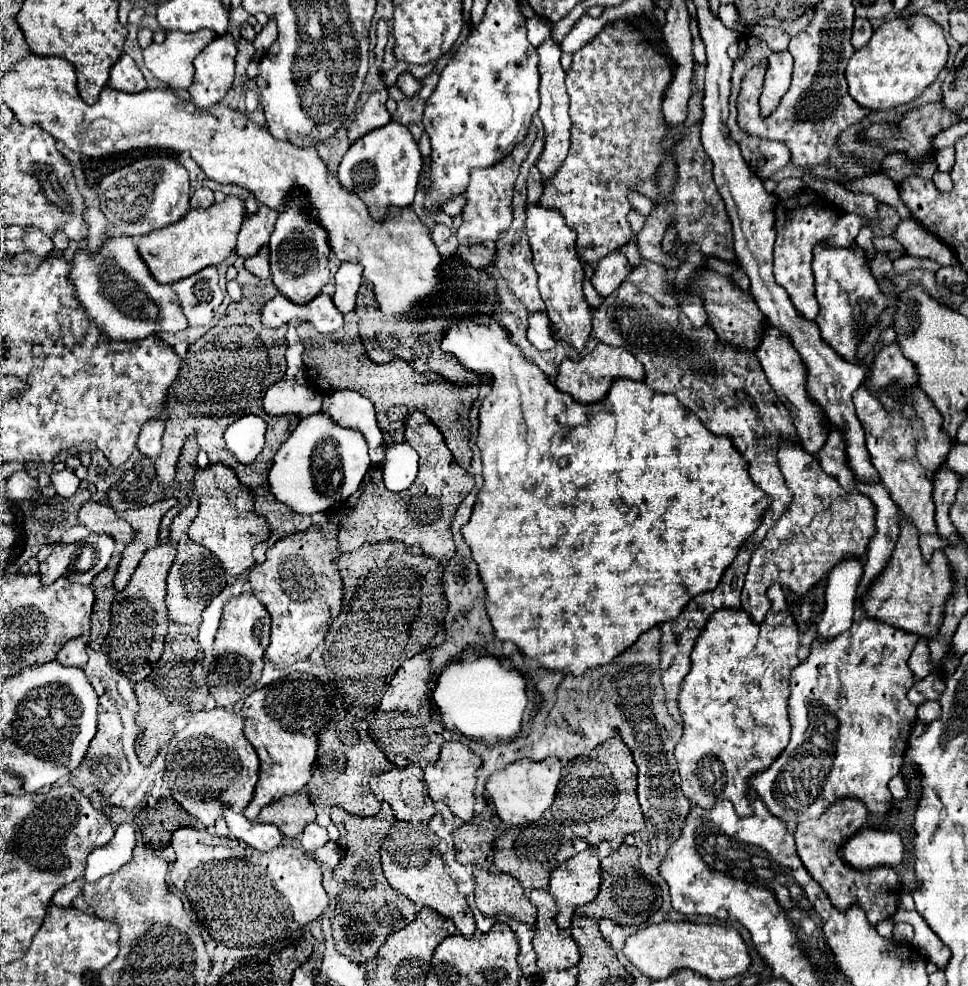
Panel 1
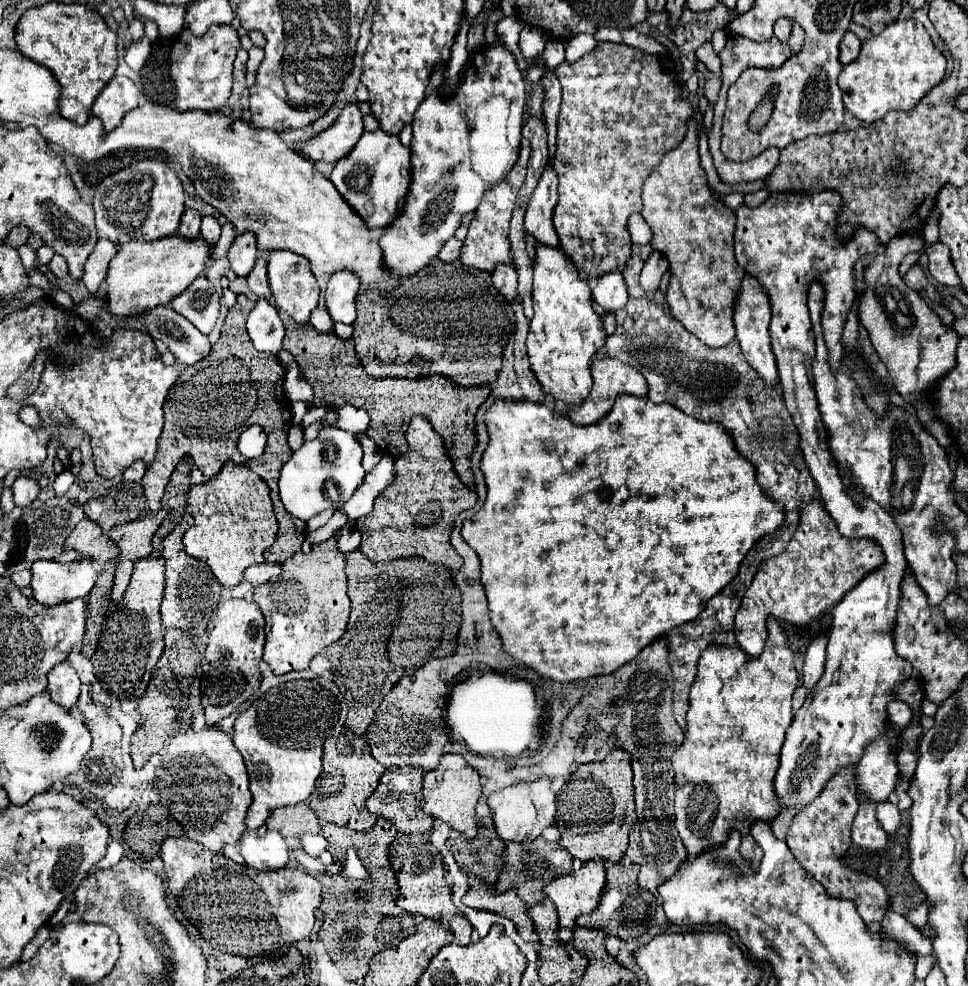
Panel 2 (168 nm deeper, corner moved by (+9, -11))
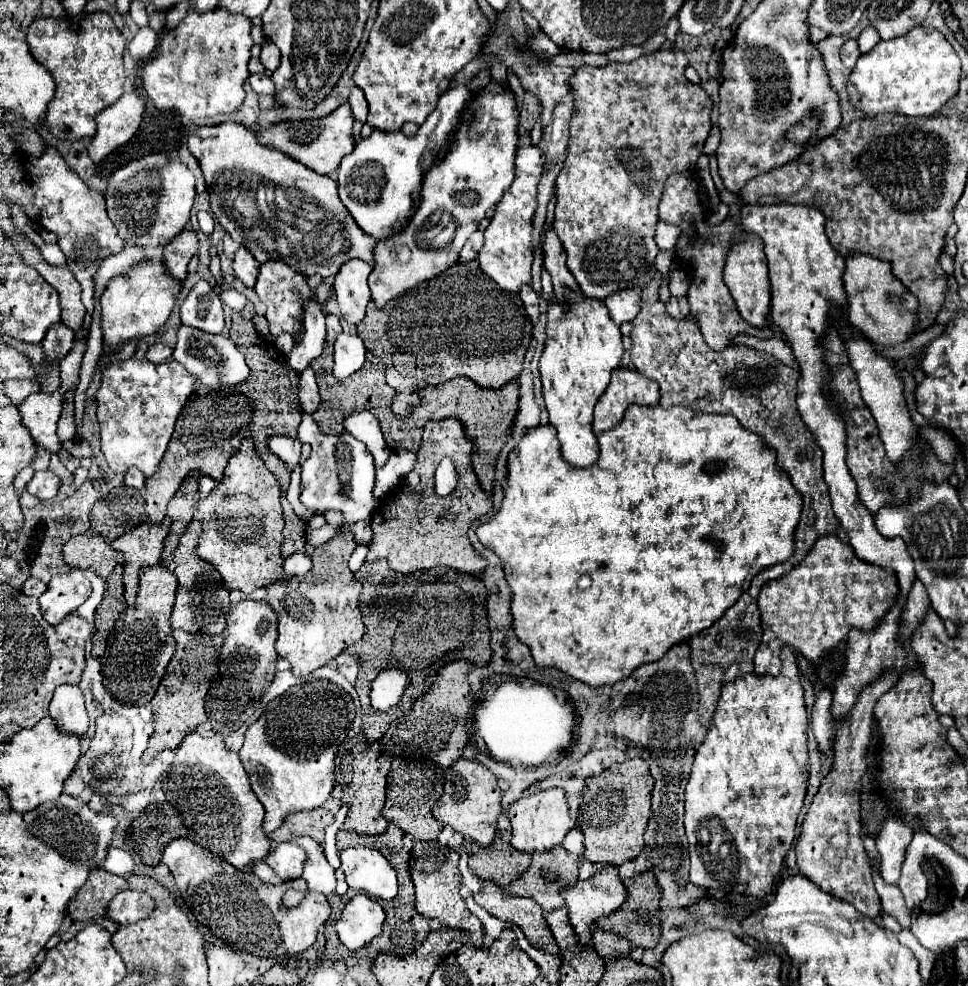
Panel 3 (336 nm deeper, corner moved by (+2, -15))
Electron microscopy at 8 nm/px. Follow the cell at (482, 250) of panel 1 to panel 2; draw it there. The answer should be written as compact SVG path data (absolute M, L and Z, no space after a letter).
M500 263L494 271L492 271L492 281L494 287L510 301L518 301L518 273L514 271L512 265L504 265Z

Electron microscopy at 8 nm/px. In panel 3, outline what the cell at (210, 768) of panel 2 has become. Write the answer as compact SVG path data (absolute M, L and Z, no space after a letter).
M191 733L185 735L179 749L163 755L157 775L149 775L145 793L133 801L129 815L137 815L129 823L129 831L137 831L135 855L145 865L157 865L165 845L179 837L191 839L243 871L249 871L251 861L263 859L271 849L269 837L261 827L261 801L249 785L239 755L229 751L219 735L209 739Z

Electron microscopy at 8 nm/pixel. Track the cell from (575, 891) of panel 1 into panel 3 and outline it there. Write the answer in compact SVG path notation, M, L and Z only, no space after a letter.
M605 867L601 869L597 875L593 875L587 881L577 881L577 885L567 887L563 893L565 905L569 909L569 921L571 927L577 931L577 937L581 939L581 943L591 945L591 927L599 917L608 916L615 909L621 907L621 903L625 901L625 885L621 883L617 869L615 867Z

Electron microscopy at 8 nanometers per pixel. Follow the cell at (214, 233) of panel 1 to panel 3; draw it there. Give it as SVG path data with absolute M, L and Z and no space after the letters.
M147 259L145 263L137 263L133 265L125 275L117 275L109 281L105 293L101 295L101 309L103 309L103 339L105 343L109 343L109 347L105 347L105 351L115 349L119 343L129 341L129 339L139 339L145 335L153 335L159 331L159 327L169 319L179 295L183 289L183 281L173 277L167 269L163 259Z

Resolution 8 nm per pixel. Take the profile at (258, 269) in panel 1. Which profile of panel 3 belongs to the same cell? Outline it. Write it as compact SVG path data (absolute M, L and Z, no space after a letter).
M269 261L269 263L261 265L261 269L259 269L259 279L255 283L255 291L267 307L265 317L269 321L270 333L273 336L280 335L282 332L295 335L299 331L301 317L303 317L303 307L299 305L299 297L311 295L307 279L301 273L297 273L293 267L281 263L281 261Z

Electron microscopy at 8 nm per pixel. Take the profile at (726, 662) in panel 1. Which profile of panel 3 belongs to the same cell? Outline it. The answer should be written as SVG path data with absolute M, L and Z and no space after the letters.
M789 647L781 649L781 663L783 663L783 683L777 683L775 677L771 675L757 675L757 673L747 673L743 677L737 677L731 683L721 685L721 695L717 699L717 707L713 711L713 719L707 727L707 737L701 743L701 747L695 753L693 769L689 775L689 783L685 789L685 829L691 839L691 873L689 879L695 885L701 885L705 889L717 889L723 893L745 893L753 897L765 897L767 893L773 891L775 881L781 875L783 869L783 859L795 839L795 825L797 825L797 815L801 811L805 791L807 791L807 711L805 711L805 697L803 697L803 687L799 681L799 669L795 655Z

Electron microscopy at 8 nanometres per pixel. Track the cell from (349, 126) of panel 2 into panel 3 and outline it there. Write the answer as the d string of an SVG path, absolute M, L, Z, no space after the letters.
M349 103L341 105L337 111L333 111L331 115L323 117L323 119L307 119L307 121L281 121L273 127L267 129L259 129L259 143L265 143L267 147L279 149L287 155L291 155L293 159L297 159L299 163L303 163L305 167L321 173L321 175L331 175L337 167L339 161L355 149L355 139L353 139L353 113Z

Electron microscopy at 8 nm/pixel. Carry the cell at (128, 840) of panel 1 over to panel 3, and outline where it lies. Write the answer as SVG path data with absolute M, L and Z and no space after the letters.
M109 847L103 869L117 873L117 875L129 875L129 873L133 873L133 857L131 857L131 853L127 853L123 849Z

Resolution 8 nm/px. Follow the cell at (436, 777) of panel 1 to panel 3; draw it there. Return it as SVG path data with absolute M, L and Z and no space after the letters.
M459 759L449 767L443 783L443 795L433 805L433 817L443 825L449 825L455 831L471 837L473 841L491 841L497 827L495 819L503 811L499 791L497 777L483 763L473 759Z

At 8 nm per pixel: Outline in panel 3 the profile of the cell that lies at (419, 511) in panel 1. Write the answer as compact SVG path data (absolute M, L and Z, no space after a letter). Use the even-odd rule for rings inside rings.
M457 419L429 421L423 427L423 441L417 451L417 461L405 481L377 507L371 529L373 541L369 545L367 561L387 559L399 573L415 573L419 569L447 565L457 571L483 571L485 559L477 555L467 539L471 523L493 509L491 497L481 489L471 467L471 443ZM443 457L449 457L457 471L457 487L451 495L441 497L433 489L433 475Z

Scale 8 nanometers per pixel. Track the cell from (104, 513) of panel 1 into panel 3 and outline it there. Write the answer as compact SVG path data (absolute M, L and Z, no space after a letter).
M81 533L81 535L71 537L63 545L63 555L71 567L93 571L103 579L123 559L123 553L113 549L107 543L107 539L99 533Z

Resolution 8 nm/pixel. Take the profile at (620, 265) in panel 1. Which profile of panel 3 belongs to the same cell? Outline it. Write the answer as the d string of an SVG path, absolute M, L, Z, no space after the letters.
M621 289L621 291L613 293L613 295L609 295L603 303L605 303L605 307L609 309L611 319L613 319L617 325L621 325L621 323L631 321L631 319L637 317L641 299L639 299L639 295L637 295L633 289Z

